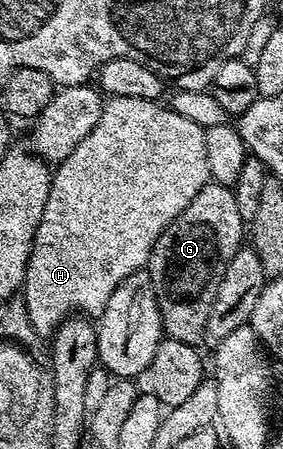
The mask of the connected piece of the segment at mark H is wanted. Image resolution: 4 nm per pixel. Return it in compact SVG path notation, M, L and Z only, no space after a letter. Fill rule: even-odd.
M128 96L110 98L102 107L102 115L100 120L96 120L96 128L92 128L92 132L88 132L88 136L84 136L84 140L80 140L80 144L76 144L76 148L66 159L57 163L50 180L48 204L44 204L44 216L40 216L36 236L30 246L24 297L30 322L39 338L49 339L65 318L77 315L79 312L86 316L101 315L112 292L116 292L116 288L124 279L139 273L149 263L150 253L156 240L160 240L160 236L168 228L168 224L172 224L172 220L176 220L176 216L180 216L180 212L184 212L184 208L188 208L188 204L196 196L196 192L200 192L200 188L204 188L209 181L211 181L211 176L206 159L206 132L201 126L192 124L192 120L184 120L184 116L171 110L169 105L159 104L149 98L129 98Z

